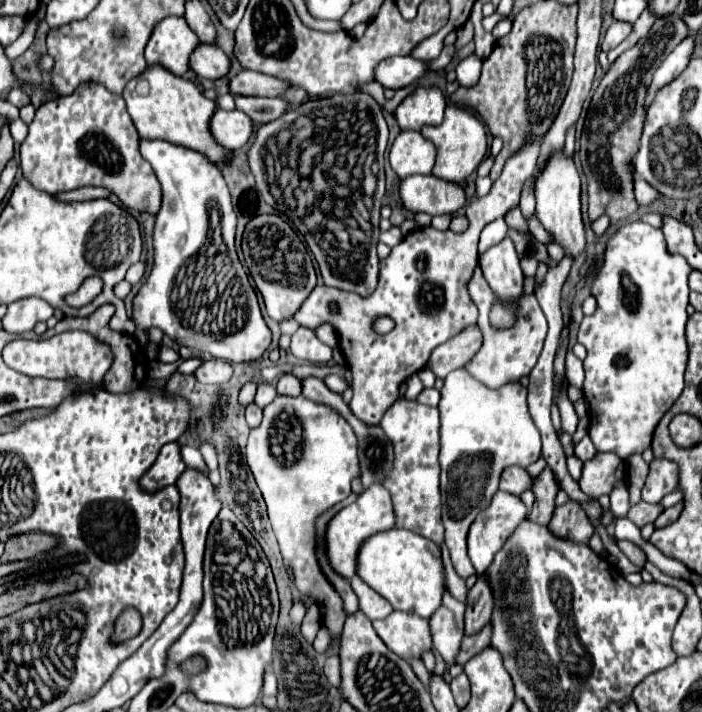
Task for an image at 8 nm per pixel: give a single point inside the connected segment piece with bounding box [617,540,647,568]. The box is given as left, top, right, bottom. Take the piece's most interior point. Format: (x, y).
(635, 554)

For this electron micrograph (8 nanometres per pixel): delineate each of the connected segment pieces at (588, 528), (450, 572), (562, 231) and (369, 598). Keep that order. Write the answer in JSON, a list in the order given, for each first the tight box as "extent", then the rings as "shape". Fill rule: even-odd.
[{"extent":[549,500,595,544],"shape":[[[569,500],[565,506],[557,506],[553,520],[549,522],[549,530],[563,540],[573,540],[575,544],[589,544],[595,534],[587,514],[579,508],[577,502]]]},{"extent":[441,543,468,603],"shape":[[[445,543],[441,545],[443,565],[445,568],[446,583],[450,593],[459,601],[465,603],[468,595],[468,588],[464,579],[460,578],[452,565],[449,550]]]},{"extent":[535,152,585,260],"shape":[[[555,152],[545,164],[535,184],[537,220],[551,234],[553,244],[559,244],[563,248],[563,254],[571,256],[573,260],[577,260],[577,256],[585,250],[585,232],[583,232],[583,222],[581,222],[579,192],[581,192],[581,178],[573,160],[567,158],[563,152]]]},{"extent":[349,576,393,620],"shape":[[[353,576],[349,582],[351,582],[351,586],[359,598],[359,610],[365,612],[371,620],[385,618],[393,612],[391,604],[381,594],[377,594],[371,586],[367,586],[359,576]]]}]

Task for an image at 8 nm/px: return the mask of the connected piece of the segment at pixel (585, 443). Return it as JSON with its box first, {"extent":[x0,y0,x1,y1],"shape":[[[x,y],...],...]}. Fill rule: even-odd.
{"extent":[575,436,595,462],"shape":[[[585,436],[577,446],[575,446],[575,456],[581,460],[581,462],[587,462],[595,456],[595,446],[591,442],[589,436]]]}

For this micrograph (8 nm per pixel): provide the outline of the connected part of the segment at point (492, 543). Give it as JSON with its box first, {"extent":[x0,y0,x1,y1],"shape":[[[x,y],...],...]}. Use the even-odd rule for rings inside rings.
{"extent":[467,492,529,576],"shape":[[[497,492],[491,500],[491,504],[475,518],[475,522],[469,528],[469,536],[467,536],[467,546],[469,546],[469,558],[475,566],[477,576],[483,574],[489,564],[493,562],[493,556],[501,550],[501,544],[505,544],[505,540],[515,532],[517,524],[521,524],[521,520],[525,520],[529,514],[527,506],[523,504],[523,500],[519,496],[513,496],[509,492]]]}

